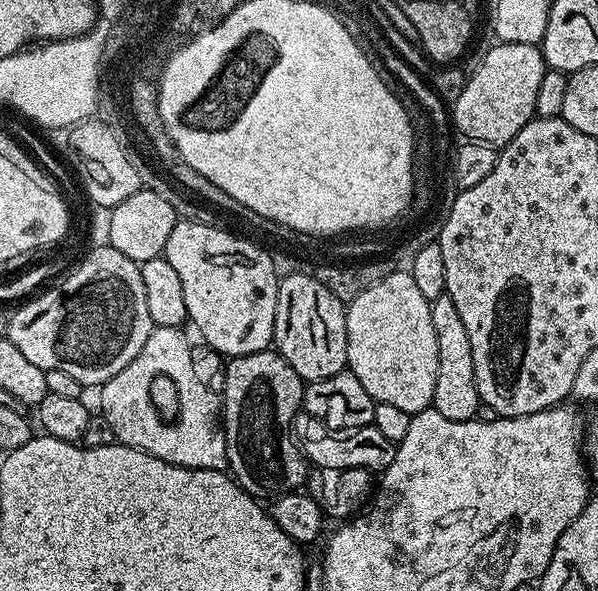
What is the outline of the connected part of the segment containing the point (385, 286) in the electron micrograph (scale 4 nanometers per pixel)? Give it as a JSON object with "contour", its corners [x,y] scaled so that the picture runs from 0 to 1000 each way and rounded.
{"contour":[[[657,457],[637,470],[610,497],[579,516],[580,523],[580,623],[617,660],[629,685],[649,682],[686,701],[707,697],[727,680],[731,653],[731,565],[724,565],[721,509],[711,504],[687,469],[686,459]]]}

